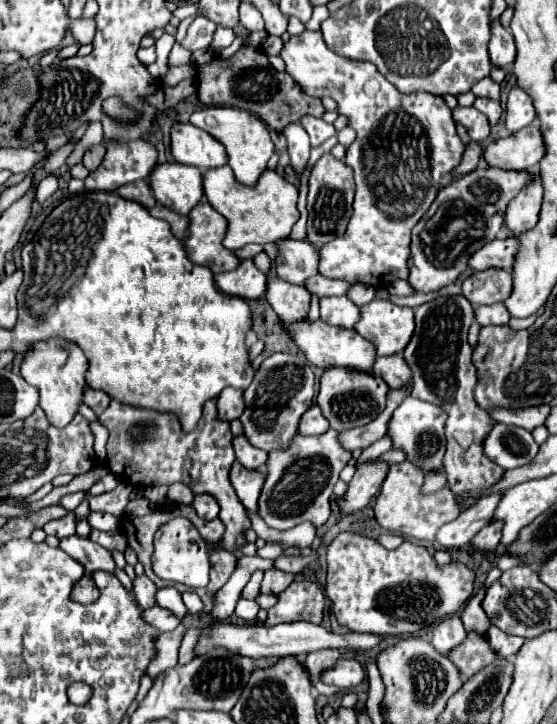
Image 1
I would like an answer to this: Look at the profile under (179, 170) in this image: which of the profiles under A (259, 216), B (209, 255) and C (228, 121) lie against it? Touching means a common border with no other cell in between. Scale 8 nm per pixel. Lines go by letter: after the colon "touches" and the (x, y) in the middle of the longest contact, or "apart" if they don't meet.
A: touches (203, 185)
B: touches (195, 207)
C: apart

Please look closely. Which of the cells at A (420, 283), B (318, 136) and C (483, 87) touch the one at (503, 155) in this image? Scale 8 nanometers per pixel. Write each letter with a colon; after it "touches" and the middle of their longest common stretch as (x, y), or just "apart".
A: touches (508, 169)
B: apart
C: apart

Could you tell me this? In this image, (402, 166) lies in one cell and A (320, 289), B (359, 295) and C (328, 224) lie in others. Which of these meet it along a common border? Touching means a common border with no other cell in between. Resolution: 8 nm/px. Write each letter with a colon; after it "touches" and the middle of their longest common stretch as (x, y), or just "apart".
A: touches (334, 278)
B: touches (365, 283)
C: touches (352, 203)

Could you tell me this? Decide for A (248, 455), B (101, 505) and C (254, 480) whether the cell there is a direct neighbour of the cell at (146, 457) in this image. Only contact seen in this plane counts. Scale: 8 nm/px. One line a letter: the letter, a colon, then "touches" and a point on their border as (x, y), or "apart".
A: touches (232, 447)
B: touches (127, 482)
C: touches (234, 488)

